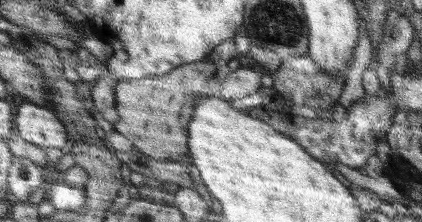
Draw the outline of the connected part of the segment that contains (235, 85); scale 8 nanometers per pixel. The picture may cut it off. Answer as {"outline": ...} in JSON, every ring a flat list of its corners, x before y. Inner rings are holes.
{"outline":[[244,66,230,72,220,84,221,98,235,101,254,94,262,86,261,76,256,71]]}

